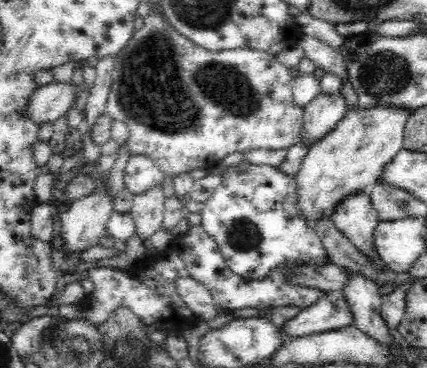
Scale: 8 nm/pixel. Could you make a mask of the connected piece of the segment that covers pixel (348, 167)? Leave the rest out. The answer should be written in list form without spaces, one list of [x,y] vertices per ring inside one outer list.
[[[357,103],[347,108],[341,121],[308,149],[301,169],[295,175],[298,209],[308,225],[314,228],[317,217],[331,217],[345,197],[361,189],[369,190],[376,183],[381,171],[403,149],[404,129],[411,113],[406,107],[373,105],[363,109]]]

